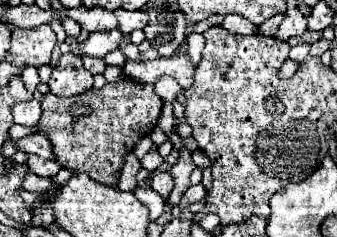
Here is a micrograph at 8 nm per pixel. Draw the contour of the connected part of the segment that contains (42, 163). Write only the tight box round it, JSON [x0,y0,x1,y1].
[26,154,60,178]

